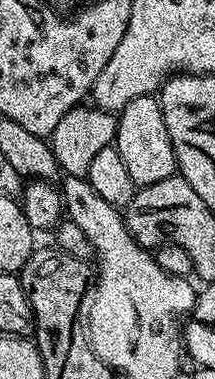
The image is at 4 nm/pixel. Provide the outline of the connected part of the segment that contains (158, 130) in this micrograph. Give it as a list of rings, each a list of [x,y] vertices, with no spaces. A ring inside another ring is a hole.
[[[155,95],[137,97],[129,101],[123,111],[118,112],[113,145],[117,153],[121,153],[121,161],[125,161],[129,177],[133,177],[136,188],[148,187],[176,174],[175,154],[169,141],[169,129],[165,129],[163,111]]]

